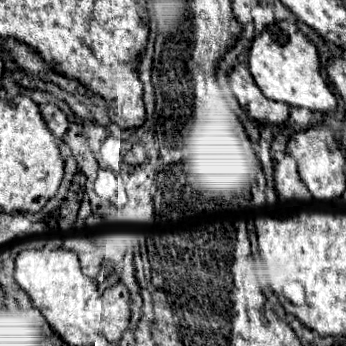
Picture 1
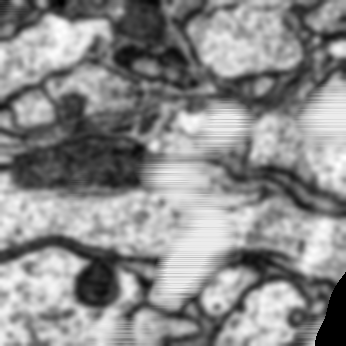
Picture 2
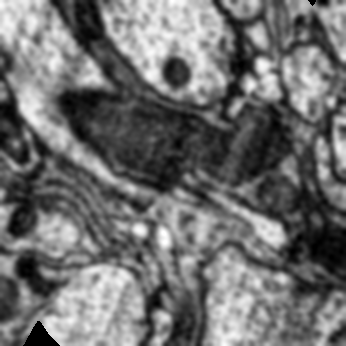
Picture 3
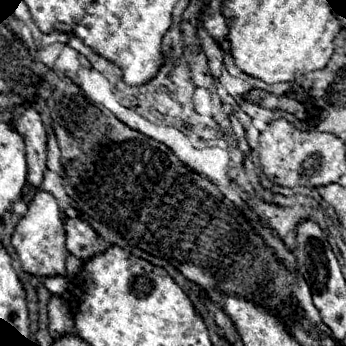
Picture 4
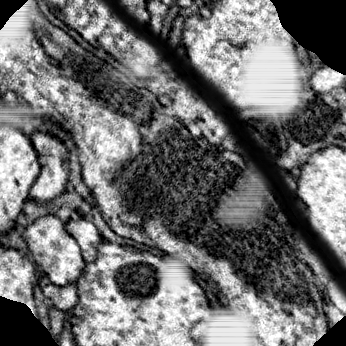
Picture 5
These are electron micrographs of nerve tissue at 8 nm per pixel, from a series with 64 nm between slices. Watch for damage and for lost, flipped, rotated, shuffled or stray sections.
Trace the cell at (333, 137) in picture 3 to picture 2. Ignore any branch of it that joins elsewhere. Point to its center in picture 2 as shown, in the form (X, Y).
(274, 313)

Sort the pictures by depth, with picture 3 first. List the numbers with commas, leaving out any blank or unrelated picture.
3, 4, 1, 5, 2

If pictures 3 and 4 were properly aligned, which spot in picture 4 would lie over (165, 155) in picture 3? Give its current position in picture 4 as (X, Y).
(166, 205)

